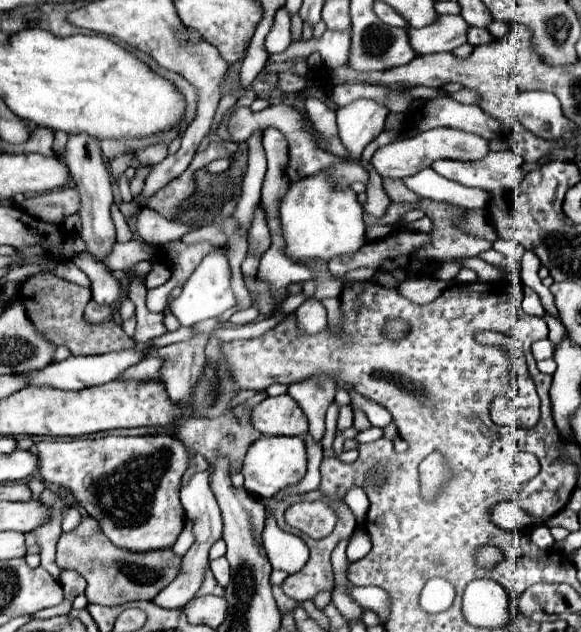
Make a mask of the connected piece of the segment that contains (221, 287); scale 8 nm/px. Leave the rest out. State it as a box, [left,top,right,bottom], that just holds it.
[171,249,235,327]

